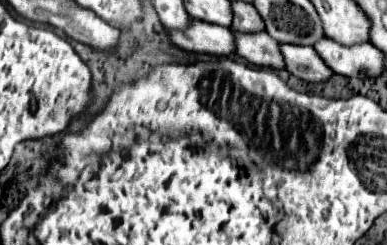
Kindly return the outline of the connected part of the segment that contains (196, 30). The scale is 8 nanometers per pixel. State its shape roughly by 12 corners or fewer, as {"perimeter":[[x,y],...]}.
{"perimeter":[[193,19],[169,39],[195,53],[229,57],[233,31]]}

